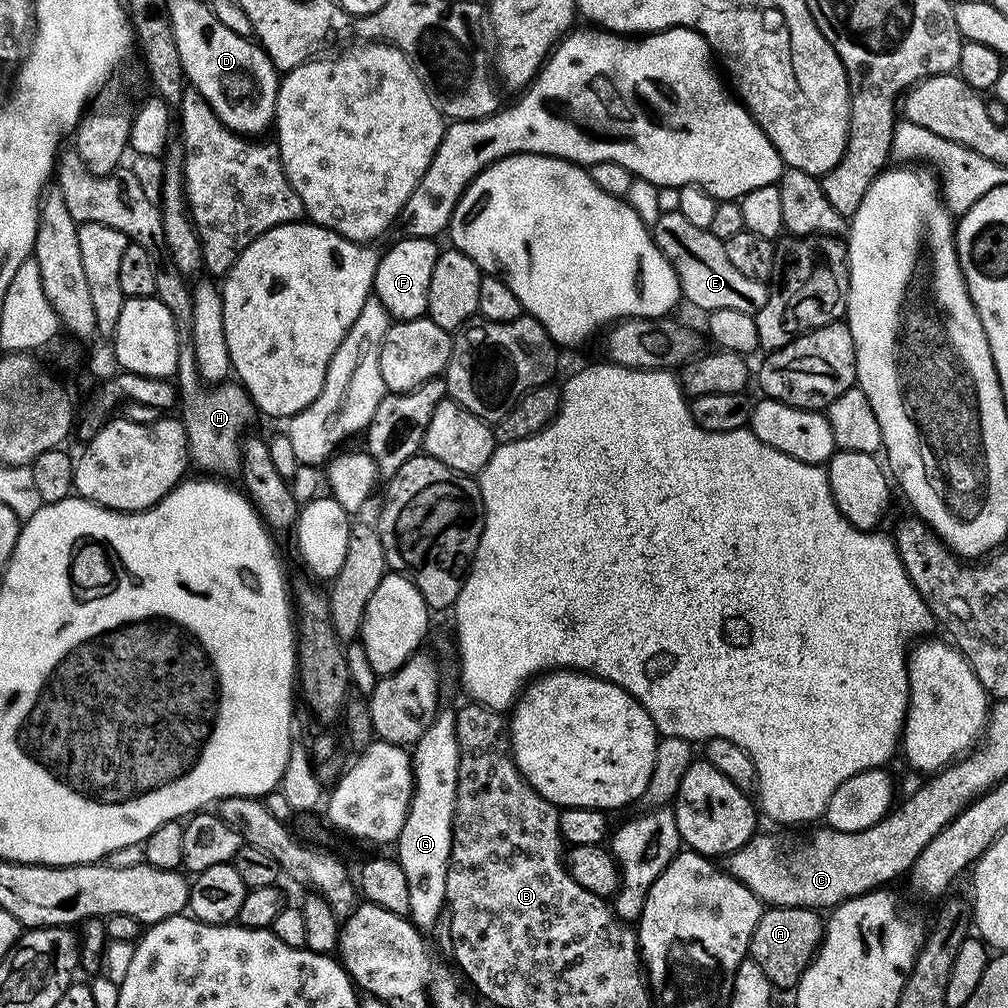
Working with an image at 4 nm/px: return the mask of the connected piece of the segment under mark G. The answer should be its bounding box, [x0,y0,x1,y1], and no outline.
[395,714,460,930]

